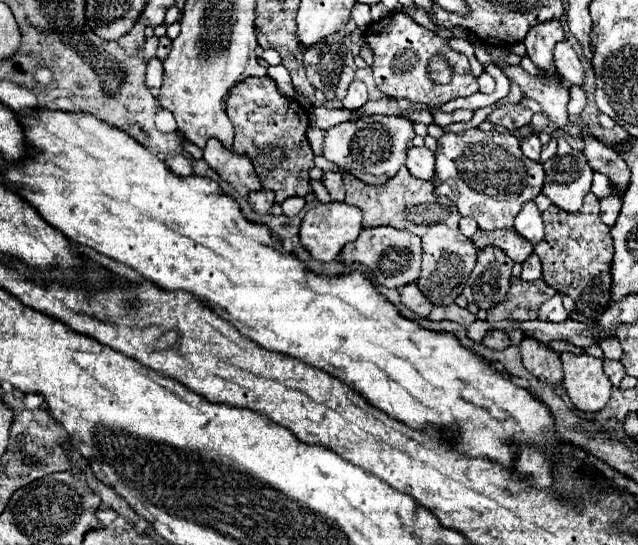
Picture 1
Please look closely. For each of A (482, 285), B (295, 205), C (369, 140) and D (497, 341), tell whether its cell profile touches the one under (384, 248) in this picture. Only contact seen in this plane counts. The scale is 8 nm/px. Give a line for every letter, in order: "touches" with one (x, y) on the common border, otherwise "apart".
A: apart
B: apart
C: apart
D: apart

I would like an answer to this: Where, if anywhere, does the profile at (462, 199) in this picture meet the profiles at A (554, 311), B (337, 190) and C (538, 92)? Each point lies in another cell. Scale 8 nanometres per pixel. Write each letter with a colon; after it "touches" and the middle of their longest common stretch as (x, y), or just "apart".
A: apart
B: apart
C: apart

